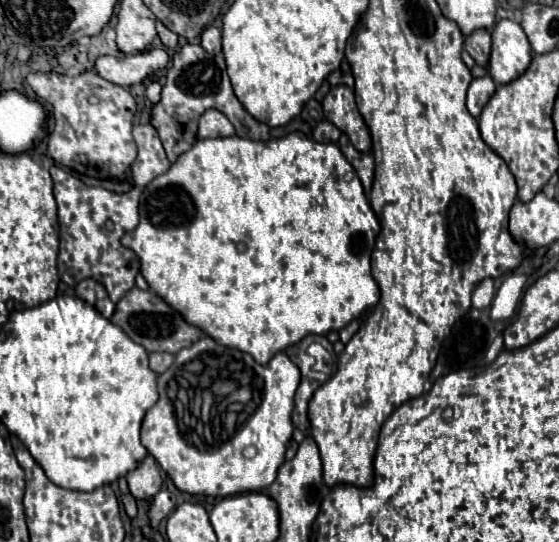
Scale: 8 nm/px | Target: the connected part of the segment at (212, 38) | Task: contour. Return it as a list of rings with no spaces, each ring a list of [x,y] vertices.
[[[207,27],[201,35],[201,45],[207,53],[221,53],[221,31],[217,27]]]

